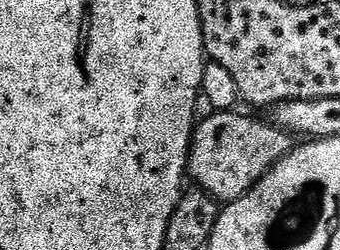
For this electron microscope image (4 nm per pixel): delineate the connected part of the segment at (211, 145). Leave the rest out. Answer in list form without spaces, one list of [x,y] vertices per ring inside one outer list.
[[[215,111],[210,115],[212,117],[207,117],[198,122],[193,130],[193,140],[191,143],[191,152],[189,154],[189,173],[193,178],[195,176],[194,184],[198,186],[198,188],[202,189],[204,193],[210,193],[212,197],[215,198],[216,201],[220,203],[230,203],[239,197],[243,197],[248,191],[250,191],[257,182],[264,177],[264,175],[275,166],[279,160],[281,160],[286,153],[291,152],[293,148],[293,138],[290,133],[286,133],[285,131],[281,131],[276,127],[276,125],[272,125],[270,120],[263,119],[263,121],[258,121],[255,117],[246,117],[245,114],[239,113],[240,111]]]

